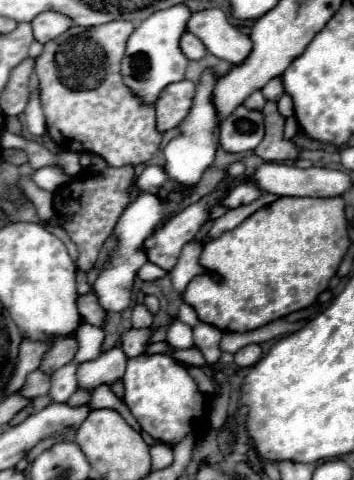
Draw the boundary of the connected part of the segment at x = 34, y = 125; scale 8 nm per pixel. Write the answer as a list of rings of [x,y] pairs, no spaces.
[[[32,93],[30,103],[26,107],[26,127],[36,137],[42,137],[46,133],[46,125],[44,125],[44,115],[42,115],[42,107],[40,107],[40,101],[38,101],[38,93]]]

